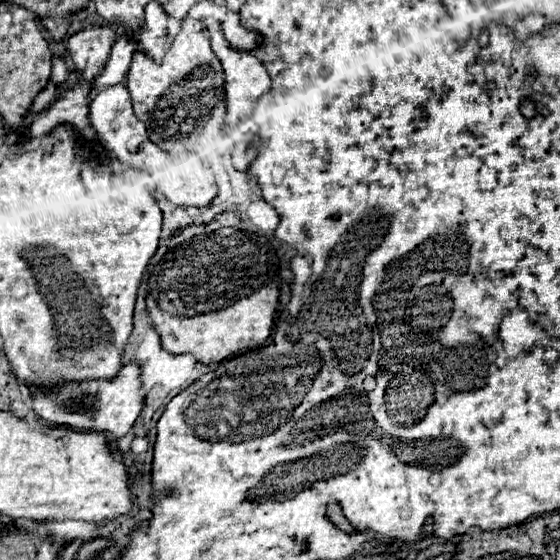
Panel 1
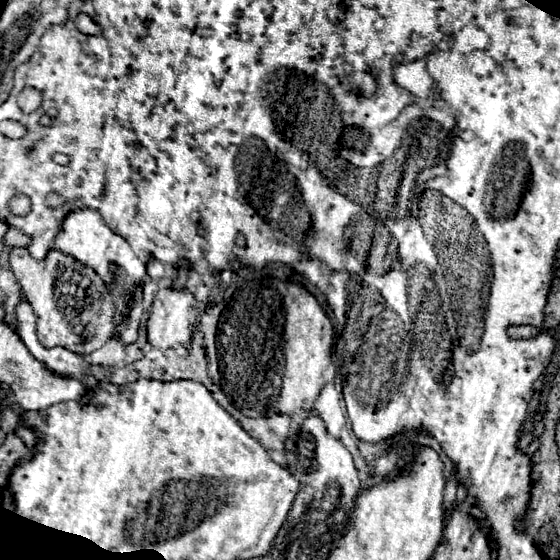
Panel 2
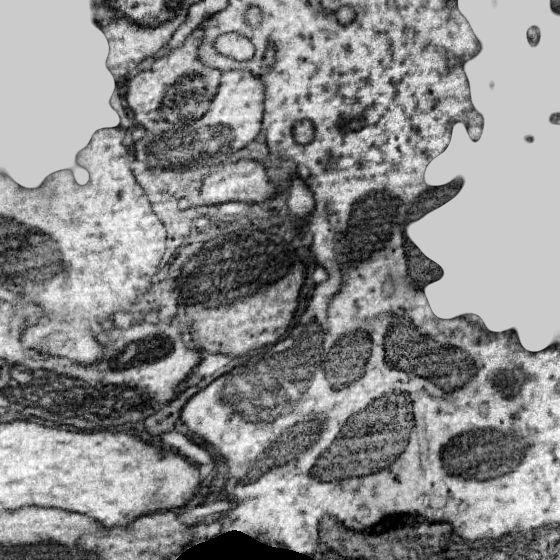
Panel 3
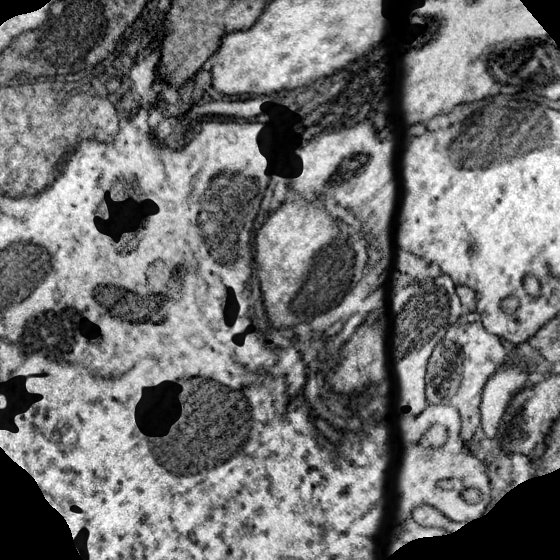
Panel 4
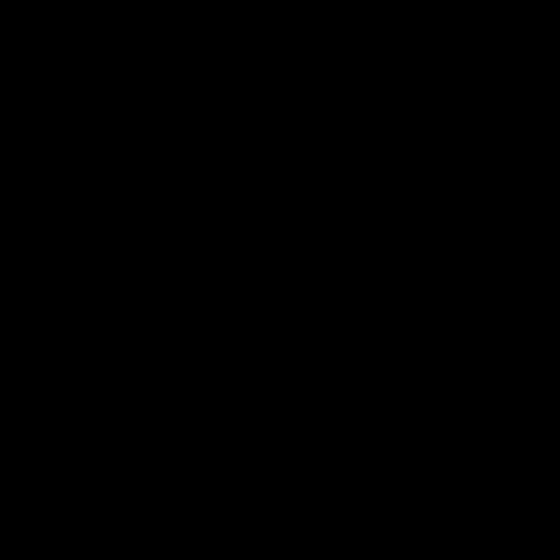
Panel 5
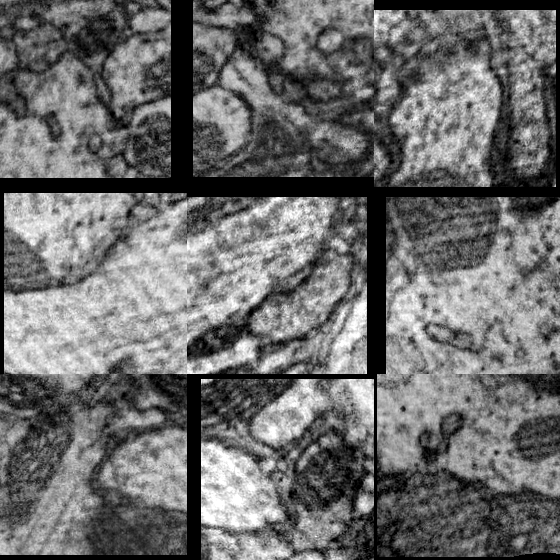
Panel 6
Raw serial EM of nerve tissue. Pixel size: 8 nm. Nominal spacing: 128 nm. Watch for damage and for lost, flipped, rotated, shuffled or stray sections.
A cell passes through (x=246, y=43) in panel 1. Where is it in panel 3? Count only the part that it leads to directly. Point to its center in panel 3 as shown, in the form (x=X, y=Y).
(x=118, y=49)

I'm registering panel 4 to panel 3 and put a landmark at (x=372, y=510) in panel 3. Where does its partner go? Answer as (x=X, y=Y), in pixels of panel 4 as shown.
(x=81, y=149)

